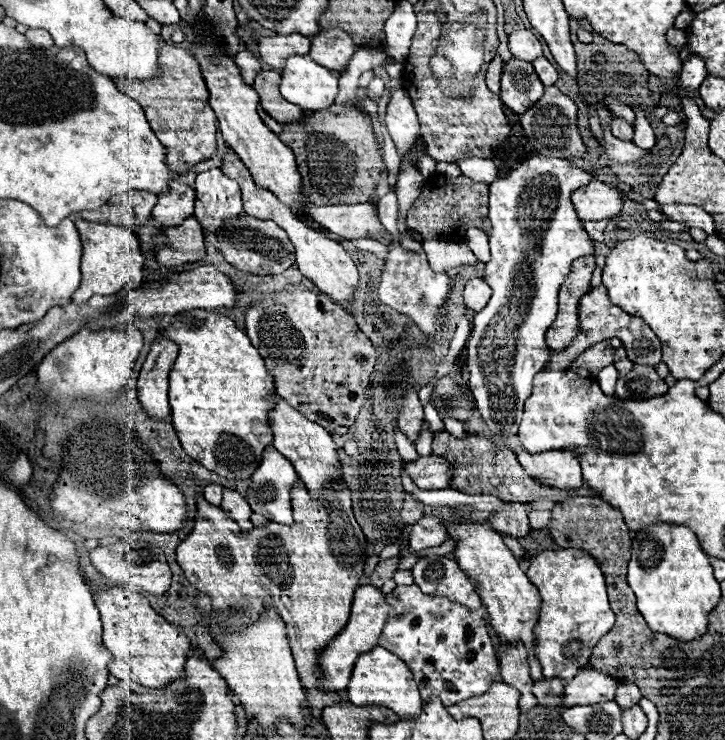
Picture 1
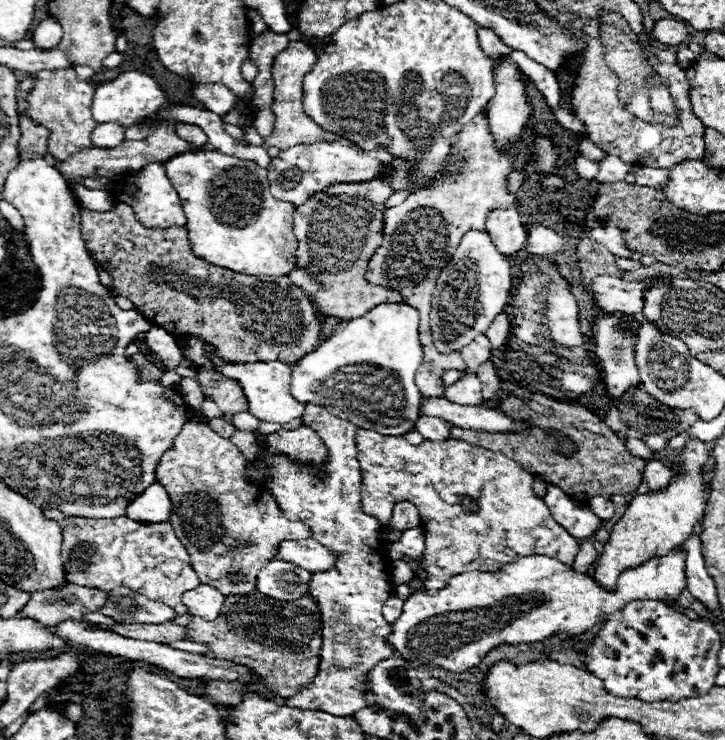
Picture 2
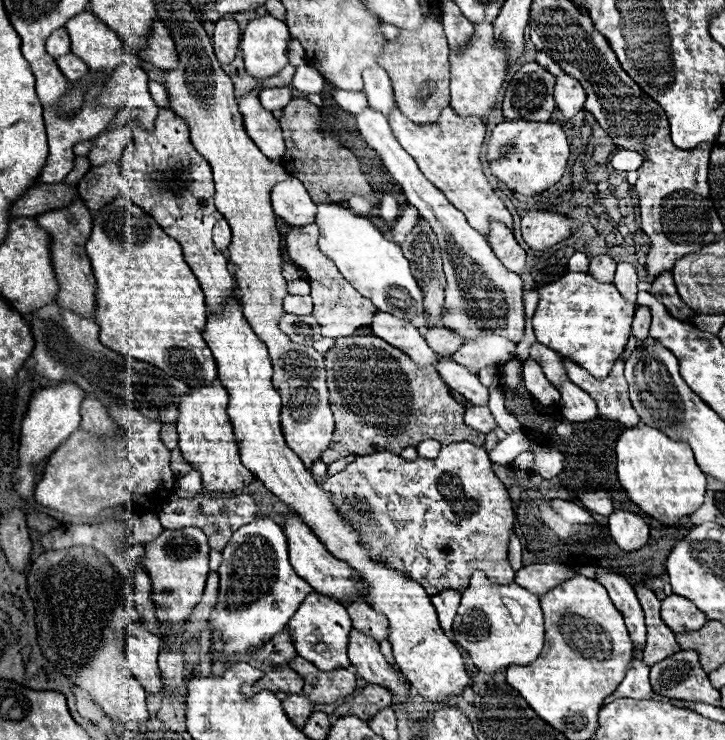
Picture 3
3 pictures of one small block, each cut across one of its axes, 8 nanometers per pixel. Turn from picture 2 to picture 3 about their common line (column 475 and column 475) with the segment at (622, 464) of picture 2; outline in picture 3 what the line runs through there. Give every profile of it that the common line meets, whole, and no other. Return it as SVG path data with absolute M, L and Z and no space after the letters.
M346 336L338 338L336 344L324 354L326 364L326 382L330 408L336 416L336 430L332 442L320 456L324 464L332 464L350 454L362 456L378 450L390 450L400 454L406 446L416 446L426 438L434 438L440 444L452 444L458 440L470 440L472 444L484 444L484 434L472 430L464 424L464 406L450 396L450 388L442 382L440 374L434 368L418 368L404 352L386 344L376 336Z

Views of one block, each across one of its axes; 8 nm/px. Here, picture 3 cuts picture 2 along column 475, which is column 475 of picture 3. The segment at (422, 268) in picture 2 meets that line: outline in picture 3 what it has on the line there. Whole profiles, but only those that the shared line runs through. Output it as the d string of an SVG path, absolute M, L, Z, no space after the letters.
M450 106L442 110L438 122L426 126L414 126L398 108L390 112L388 120L394 130L394 136L398 138L402 148L416 160L422 174L450 200L450 204L454 204L466 216L474 230L482 232L482 236L488 236L492 220L502 222L512 230L512 214L494 194L482 172L480 154L486 132L486 124L482 120L458 118Z

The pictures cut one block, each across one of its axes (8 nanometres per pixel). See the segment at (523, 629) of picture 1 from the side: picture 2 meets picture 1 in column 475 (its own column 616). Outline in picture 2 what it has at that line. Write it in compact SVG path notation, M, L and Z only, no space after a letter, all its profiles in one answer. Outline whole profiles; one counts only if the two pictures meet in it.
M690 438L680 452L680 468L684 472L676 472L676 478L666 488L632 498L624 516L612 526L610 540L604 544L604 552L600 554L594 568L594 578L602 588L614 590L618 576L626 568L640 566L652 556L668 554L674 546L682 544L692 534L694 526L702 522L706 508L704 466L708 464L708 458L708 444L698 438Z

